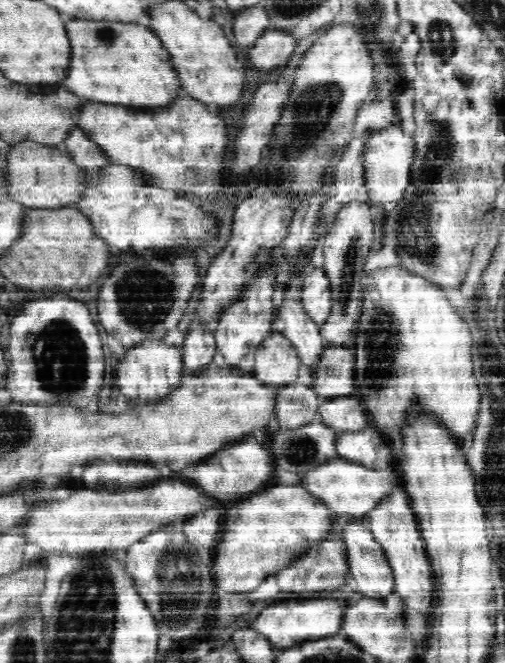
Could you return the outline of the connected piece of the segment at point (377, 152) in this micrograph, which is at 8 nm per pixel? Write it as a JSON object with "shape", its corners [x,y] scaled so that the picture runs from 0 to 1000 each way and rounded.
{"shape":[[[790,186],[739,202],[721,243],[723,273],[735,305],[788,305],[802,297],[804,284],[816,278],[824,222],[816,202],[804,202]]]}

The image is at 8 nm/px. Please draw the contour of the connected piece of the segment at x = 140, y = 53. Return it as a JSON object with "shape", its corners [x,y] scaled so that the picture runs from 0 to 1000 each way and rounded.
{"shape":[[[147,30],[139,33],[139,60],[147,63],[147,112],[139,112],[139,124],[127,121],[123,130],[131,127],[147,142],[250,161],[333,163],[358,152],[352,151],[360,136],[356,109],[341,100],[343,83],[333,81],[321,59],[289,39]]]}

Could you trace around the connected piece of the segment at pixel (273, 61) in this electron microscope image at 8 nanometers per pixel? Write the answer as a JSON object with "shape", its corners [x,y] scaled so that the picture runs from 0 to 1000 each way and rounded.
{"shape":[[[523,45],[491,81],[497,101],[507,100],[515,106],[547,103],[578,84],[578,75],[590,69],[592,62],[566,45]]]}

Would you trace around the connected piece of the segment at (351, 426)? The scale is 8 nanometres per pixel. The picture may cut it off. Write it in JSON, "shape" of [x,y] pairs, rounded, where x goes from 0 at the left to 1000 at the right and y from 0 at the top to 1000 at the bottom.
{"shape":[[[701,597],[650,603],[634,614],[630,630],[679,655],[717,650],[737,643],[725,627],[725,615],[717,612],[713,600]]]}

